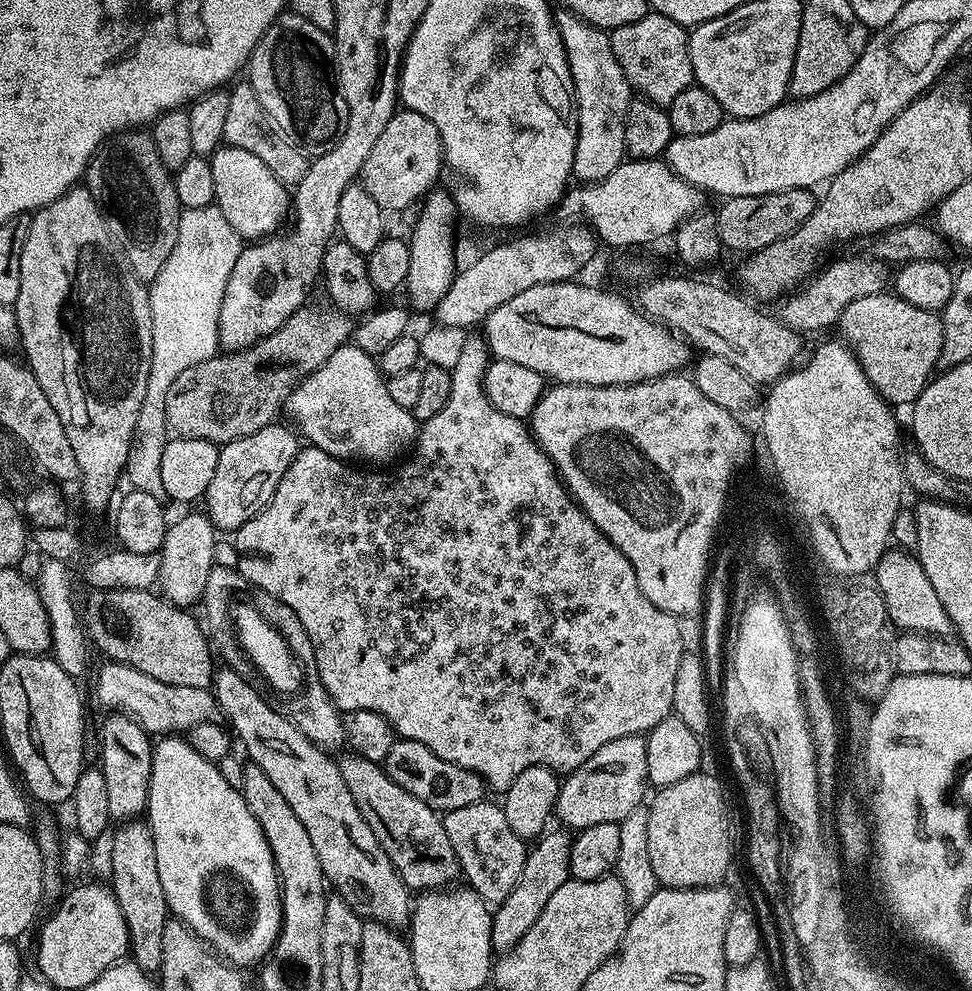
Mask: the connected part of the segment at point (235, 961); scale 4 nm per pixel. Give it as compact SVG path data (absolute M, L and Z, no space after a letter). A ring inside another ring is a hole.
M183 735L161 736L153 743L146 823L152 829L154 854L158 858L158 879L162 882L162 894L166 894L169 913L175 919L181 920L198 939L204 941L217 956L227 960L229 964L239 966L241 969L248 968L251 964L259 965L271 952L277 938L280 937L282 906L280 905L280 877L276 874L276 863L270 846L266 842L266 834L262 830L262 826L258 826L254 814L246 806L244 793L239 788L232 788L230 782L226 782L226 778L222 778L219 767L213 761L202 758L202 754L198 754L194 750L194 746L190 746Z

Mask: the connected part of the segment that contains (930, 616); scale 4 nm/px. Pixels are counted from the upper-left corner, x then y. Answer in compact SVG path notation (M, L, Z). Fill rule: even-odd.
M889 550L878 561L874 575L882 590L882 598L886 602L888 617L897 629L905 632L924 632L928 636L953 635L950 614L946 614L946 606L938 599L930 578L926 578L926 570L922 570L919 559L908 550Z

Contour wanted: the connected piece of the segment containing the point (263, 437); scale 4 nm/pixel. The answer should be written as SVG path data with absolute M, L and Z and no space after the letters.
M280 423L262 426L262 430L246 434L246 438L238 438L220 448L214 478L210 478L208 491L202 497L206 514L217 530L224 531L225 528L228 534L232 534L250 522L250 518L254 518L270 502L274 490L278 490L278 482L282 482L282 474L290 470L294 458L300 453L302 440L287 423Z

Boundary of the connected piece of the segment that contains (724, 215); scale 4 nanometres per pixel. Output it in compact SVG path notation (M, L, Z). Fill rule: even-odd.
M807 188L782 190L774 194L761 196L730 196L716 212L718 238L725 249L732 252L751 254L761 252L775 240L790 236L797 228L803 226L816 208L817 197Z

